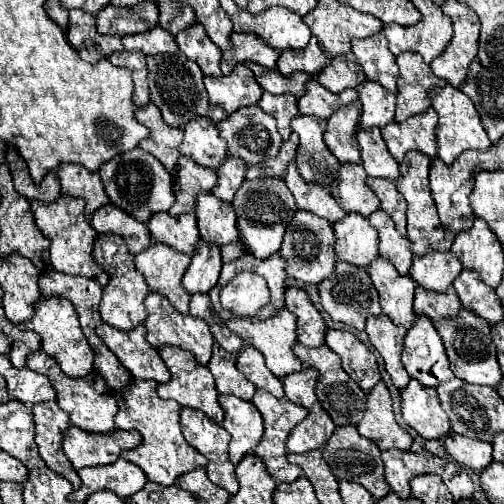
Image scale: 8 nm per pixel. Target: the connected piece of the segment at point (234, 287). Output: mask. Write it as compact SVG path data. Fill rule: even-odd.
M241 272L221 290L221 304L239 314L253 316L269 302L269 288L263 276L255 272Z

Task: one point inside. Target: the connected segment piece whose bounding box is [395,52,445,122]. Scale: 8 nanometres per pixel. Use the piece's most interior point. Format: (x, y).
(415, 78)

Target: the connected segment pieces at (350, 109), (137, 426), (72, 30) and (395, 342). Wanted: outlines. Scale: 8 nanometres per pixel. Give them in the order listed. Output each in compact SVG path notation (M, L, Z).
M353 100L351 104L337 108L333 112L333 116L329 116L323 140L329 148L329 152L339 162L361 164L359 148L357 148L357 140L355 140L355 132L359 126L359 114L361 114L361 102Z
M133 378L133 384L129 384L125 392L115 392L117 406L119 406L115 424L121 430L137 430L143 436L143 442L133 450L121 452L121 458L137 464L151 482L171 486L181 474L195 470L197 466L205 466L207 458L199 454L193 446L189 446L187 440L183 438L181 424L179 424L181 406L173 400L161 400L155 388L157 388L155 380Z
M69 10L69 16L71 18L67 26L67 38L83 60L99 62L101 58L107 58L111 52L123 50L121 36L107 36L97 32L93 14Z
M387 314L369 316L365 322L365 332L369 334L371 344L377 348L377 352L385 360L385 370L389 372L393 384L401 390L411 380L401 364L401 352L403 352L403 338L405 328L399 324L393 324L393 320Z

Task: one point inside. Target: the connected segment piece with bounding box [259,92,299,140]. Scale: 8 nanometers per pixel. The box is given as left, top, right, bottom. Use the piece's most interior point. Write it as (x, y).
(283, 107)

